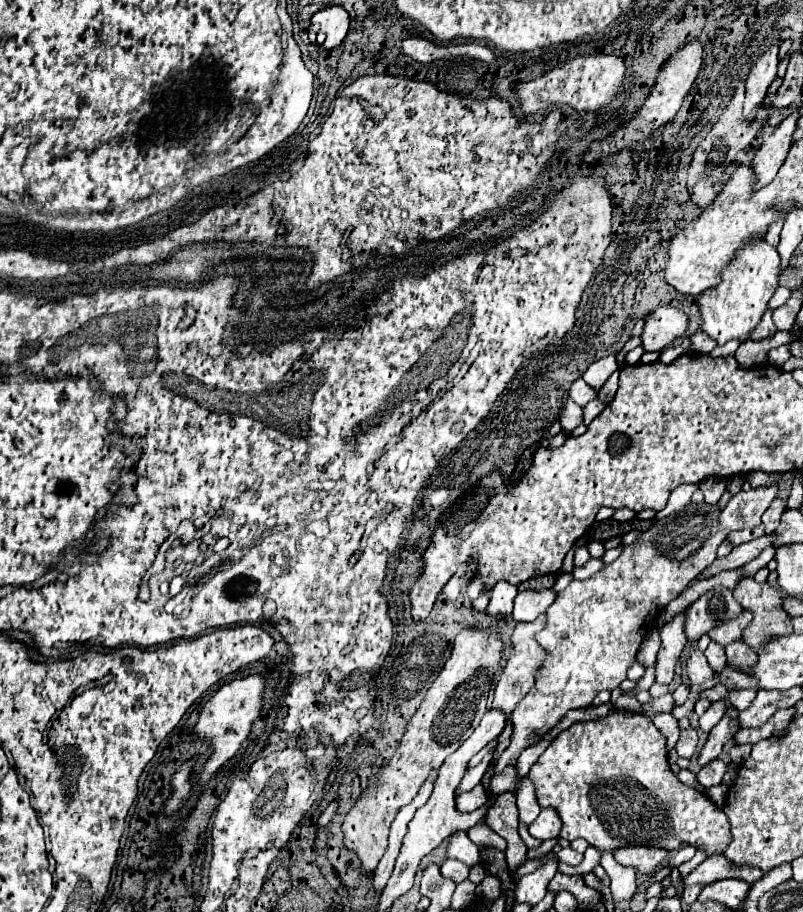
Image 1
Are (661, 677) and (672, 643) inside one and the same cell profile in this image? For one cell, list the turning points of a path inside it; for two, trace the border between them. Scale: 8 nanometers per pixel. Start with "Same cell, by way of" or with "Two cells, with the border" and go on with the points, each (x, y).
Same cell, by way of (663, 660)

